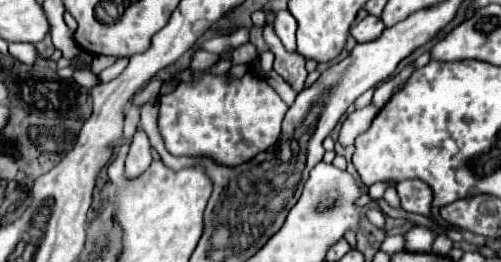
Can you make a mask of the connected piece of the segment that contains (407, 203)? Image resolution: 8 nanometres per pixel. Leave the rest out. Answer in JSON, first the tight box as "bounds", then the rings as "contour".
{"bounds":[396,179,432,217],"contour":[[[420,179],[400,181],[396,185],[402,209],[408,213],[420,213],[432,217],[432,191]]]}

